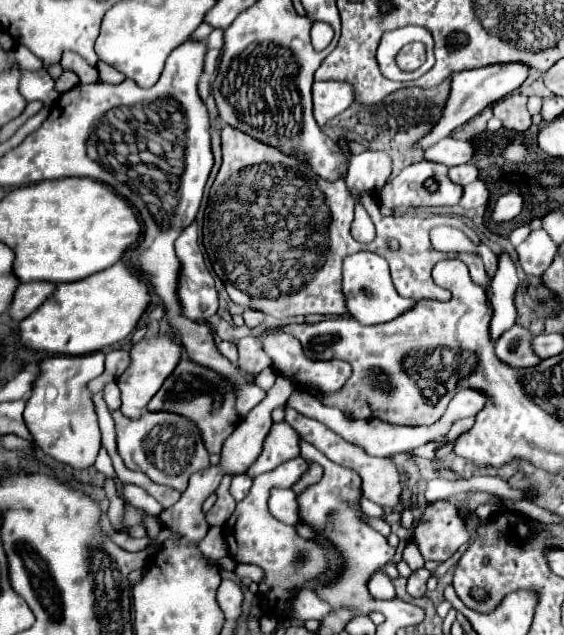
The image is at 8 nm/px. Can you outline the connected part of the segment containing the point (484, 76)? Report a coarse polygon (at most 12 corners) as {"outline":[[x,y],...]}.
{"outline":[[493,63],[451,75],[439,121],[411,147],[425,151],[519,89],[531,67]]}

